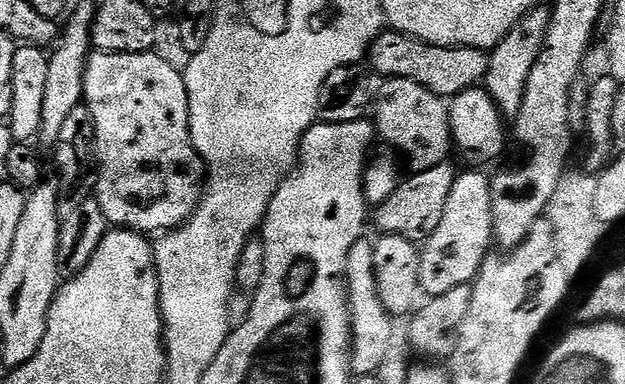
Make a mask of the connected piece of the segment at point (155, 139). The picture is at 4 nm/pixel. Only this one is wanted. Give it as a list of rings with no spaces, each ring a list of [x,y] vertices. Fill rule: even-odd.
[[[93,51],[88,58],[86,74],[84,75],[84,98],[92,121],[94,122],[94,134],[96,135],[96,147],[94,149],[94,198],[98,206],[102,206],[102,214],[108,220],[109,225],[120,230],[131,230],[143,233],[144,228],[152,224],[152,220],[177,220],[183,222],[189,220],[200,205],[202,189],[206,183],[206,169],[204,162],[192,145],[190,134],[190,114],[188,113],[188,95],[186,94],[186,82],[183,71],[175,68],[164,56],[159,56],[159,51],[139,52],[138,54],[118,54],[117,52]]]

